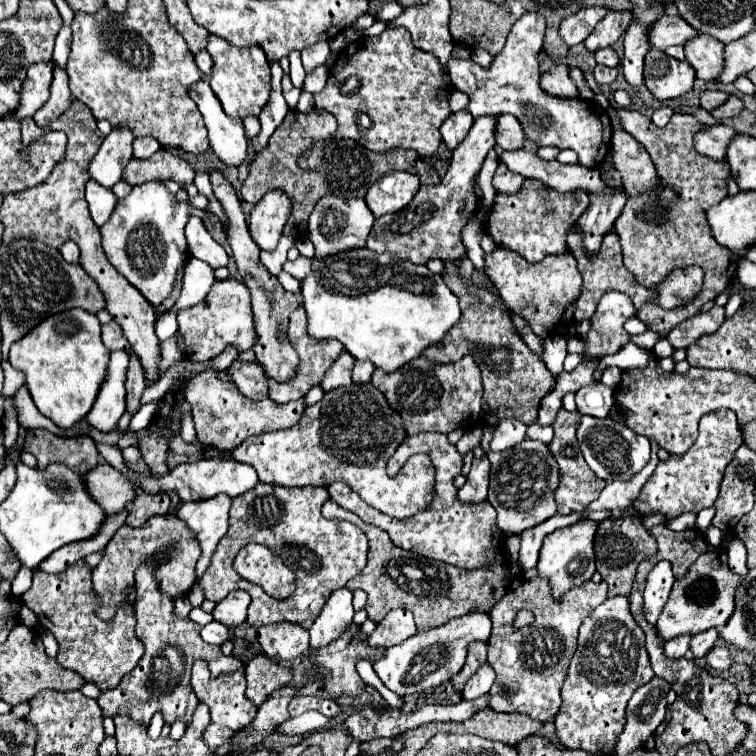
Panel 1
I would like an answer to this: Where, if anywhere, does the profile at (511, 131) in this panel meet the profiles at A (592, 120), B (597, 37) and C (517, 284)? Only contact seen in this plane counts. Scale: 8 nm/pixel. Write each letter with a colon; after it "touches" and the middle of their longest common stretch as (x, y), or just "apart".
A: touches (518, 121)
B: apart
C: apart

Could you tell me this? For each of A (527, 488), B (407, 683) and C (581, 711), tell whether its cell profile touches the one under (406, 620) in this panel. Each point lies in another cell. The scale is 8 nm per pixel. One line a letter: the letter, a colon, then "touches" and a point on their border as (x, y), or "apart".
A: apart
B: touches (402, 641)
C: apart

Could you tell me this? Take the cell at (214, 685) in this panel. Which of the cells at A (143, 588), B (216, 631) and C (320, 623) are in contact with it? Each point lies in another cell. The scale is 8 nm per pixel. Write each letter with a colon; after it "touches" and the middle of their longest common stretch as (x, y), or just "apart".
A: touches (210, 674)
B: apart
C: apart

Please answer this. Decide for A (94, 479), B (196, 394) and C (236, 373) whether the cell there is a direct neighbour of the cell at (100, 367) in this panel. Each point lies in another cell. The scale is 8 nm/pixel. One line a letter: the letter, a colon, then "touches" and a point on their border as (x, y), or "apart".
A: apart
B: apart
C: apart

